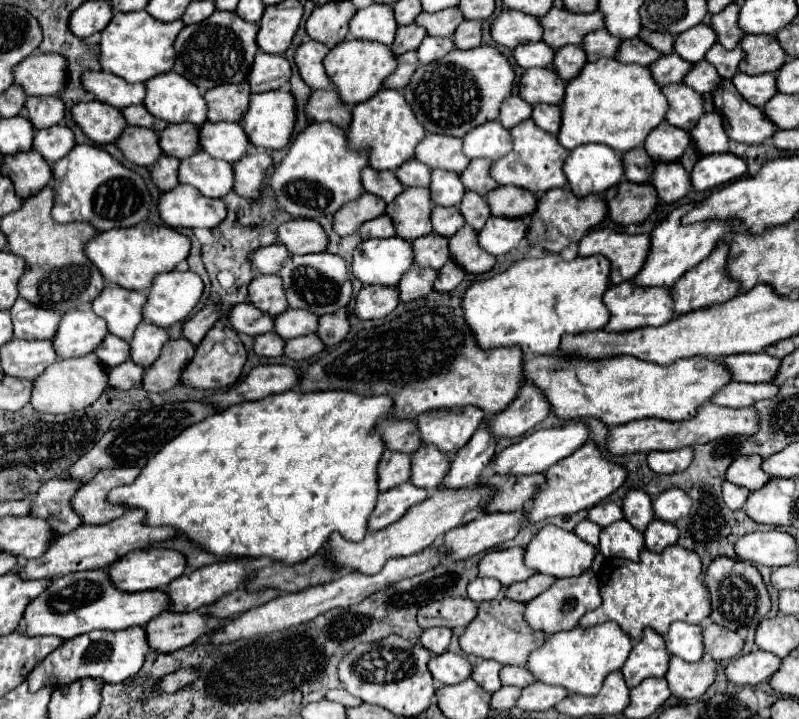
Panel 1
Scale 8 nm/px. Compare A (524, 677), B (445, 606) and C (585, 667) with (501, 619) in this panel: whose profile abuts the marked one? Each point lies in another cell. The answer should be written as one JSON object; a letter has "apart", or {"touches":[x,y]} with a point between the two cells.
{"A":{"touches":[514,665]},"B":{"touches":[475,616]},"C":{"touches":[535,649]}}

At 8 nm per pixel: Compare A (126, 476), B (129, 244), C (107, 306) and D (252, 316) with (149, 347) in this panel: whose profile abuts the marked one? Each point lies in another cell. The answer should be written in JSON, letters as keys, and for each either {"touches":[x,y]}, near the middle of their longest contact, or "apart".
{"A":"apart","B":"apart","C":{"touches":[135,330]},"D":"apart"}

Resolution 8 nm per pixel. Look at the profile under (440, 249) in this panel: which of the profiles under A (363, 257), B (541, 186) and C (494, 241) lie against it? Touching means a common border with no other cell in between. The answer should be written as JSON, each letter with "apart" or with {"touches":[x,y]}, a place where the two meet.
{"A":{"touches":[413,251]},"B":"apart","C":"apart"}

